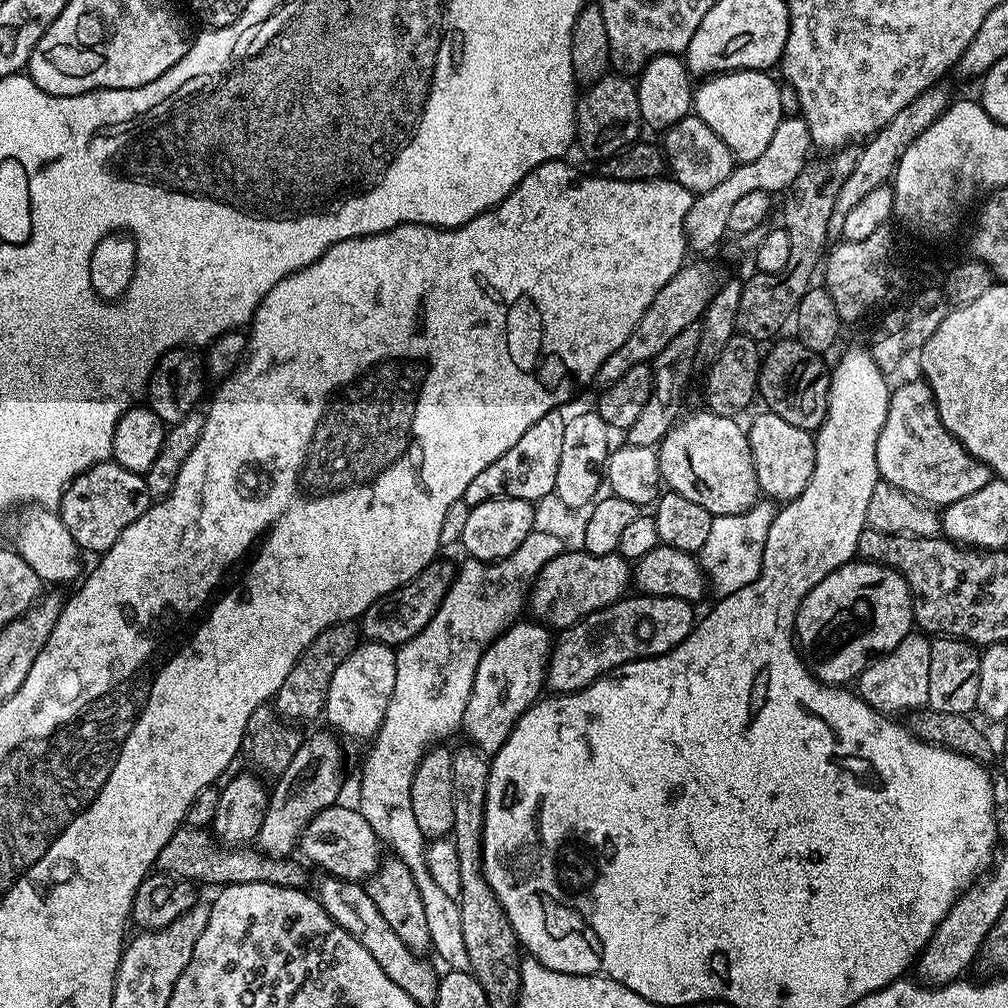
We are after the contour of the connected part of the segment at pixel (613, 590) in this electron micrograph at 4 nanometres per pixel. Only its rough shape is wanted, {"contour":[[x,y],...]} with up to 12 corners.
{"contour":[[565,550],[546,562],[530,608],[571,628],[629,591],[619,554]]}

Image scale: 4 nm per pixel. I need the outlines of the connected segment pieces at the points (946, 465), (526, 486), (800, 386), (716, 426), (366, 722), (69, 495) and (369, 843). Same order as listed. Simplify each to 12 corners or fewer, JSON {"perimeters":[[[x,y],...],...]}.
{"perimeters":[[[923,382],[893,387],[880,480],[924,506],[990,473],[948,433]],[[566,416],[538,418],[464,491],[468,505],[555,493]],[[799,340],[763,353],[758,396],[799,428],[824,416],[826,364]],[[707,410],[660,439],[661,481],[712,516],[751,508],[745,429]],[[357,643],[330,678],[323,719],[371,741],[396,653]],[[87,468],[58,515],[103,554],[153,503],[141,473]],[[357,807],[321,810],[299,840],[327,875],[359,883],[381,863]]]}

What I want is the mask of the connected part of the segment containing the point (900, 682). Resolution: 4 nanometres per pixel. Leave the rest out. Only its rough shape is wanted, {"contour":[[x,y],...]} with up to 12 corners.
{"contour":[[910,634],[858,677],[881,714],[923,709],[932,640]]}

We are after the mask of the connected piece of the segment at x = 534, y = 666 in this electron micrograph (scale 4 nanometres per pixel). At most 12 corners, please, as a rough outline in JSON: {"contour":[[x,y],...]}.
{"contour":[[509,624],[476,667],[462,730],[495,754],[541,699],[554,636]]}

